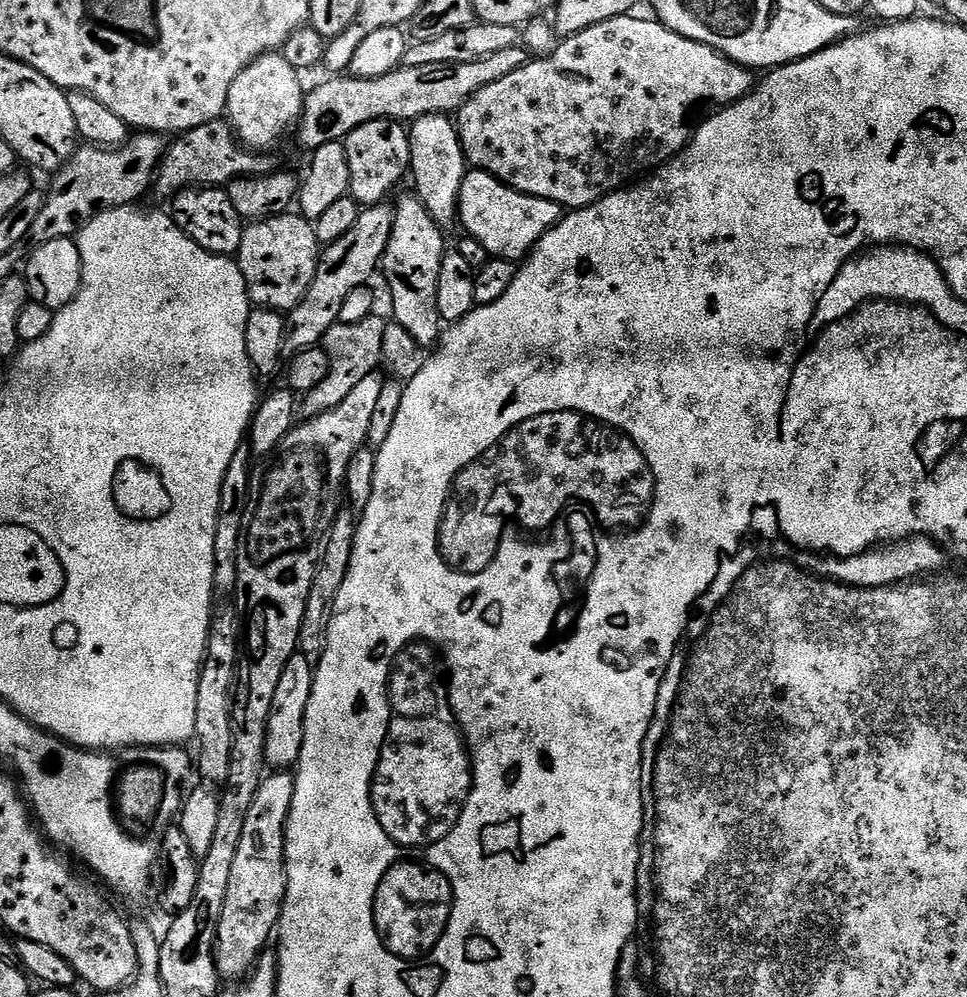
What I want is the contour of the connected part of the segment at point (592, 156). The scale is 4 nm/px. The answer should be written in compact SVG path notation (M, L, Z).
M629 14L610 18L610 22L598 22L578 34L563 37L559 46L554 50L554 54L529 59L527 64L514 70L514 74L506 74L506 78L498 78L498 82L490 82L490 86L482 86L482 90L475 92L461 106L458 113L460 144L464 148L464 157L467 158L469 165L473 169L490 173L494 178L498 178L502 183L508 184L522 194L534 198L546 198L550 202L560 205L561 209L585 208L598 202L603 196L609 196L612 192L625 187L629 182L635 181L641 174L651 173L661 164L673 160L692 139L694 125L697 123L696 116L703 117L713 110L727 108L729 104L738 102L752 91L753 73L743 65L736 64L735 61L702 42L694 42L690 38L670 30L655 18L639 20L638 17L639 15Z

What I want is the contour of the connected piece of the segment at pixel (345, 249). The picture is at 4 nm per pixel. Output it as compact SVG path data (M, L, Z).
M391 203L370 204L361 211L358 222L352 229L342 236L338 242L327 245L320 253L320 261L314 274L314 282L310 282L310 290L306 290L306 298L297 308L293 308L290 313L290 324L288 339L286 341L289 349L293 348L293 353L299 354L308 348L315 348L323 341L324 336L331 328L338 323L342 314L342 306L346 302L346 297L353 290L358 290L358 286L368 284L371 276L378 272L381 267L386 246L390 242L390 234L394 230L394 218L396 217L395 207Z

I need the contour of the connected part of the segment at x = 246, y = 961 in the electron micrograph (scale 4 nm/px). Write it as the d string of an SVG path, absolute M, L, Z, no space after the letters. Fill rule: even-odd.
M273 771L265 775L254 798L254 806L250 806L242 839L238 842L238 854L234 857L234 870L230 873L226 906L222 906L222 922L218 922L216 968L225 981L245 979L265 955L267 948L264 947L277 931L288 885L284 847L295 785L296 778L291 771Z

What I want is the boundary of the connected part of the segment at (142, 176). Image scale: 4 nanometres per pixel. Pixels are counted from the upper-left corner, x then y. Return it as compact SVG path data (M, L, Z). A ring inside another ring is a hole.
M140 132L133 135L121 148L97 148L95 146L77 147L72 160L65 168L55 173L52 189L47 189L42 214L34 221L30 237L33 245L45 244L63 236L72 238L79 233L84 225L89 224L99 212L106 212L110 208L127 208L135 205L136 200L147 188L151 189L154 177L164 159L166 140L163 135L154 132Z

